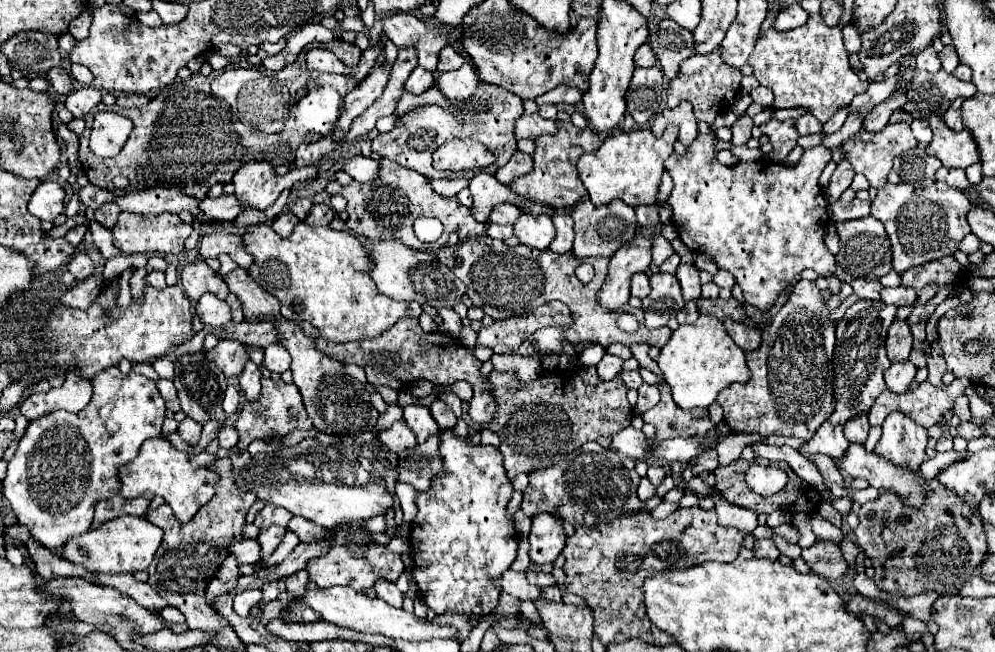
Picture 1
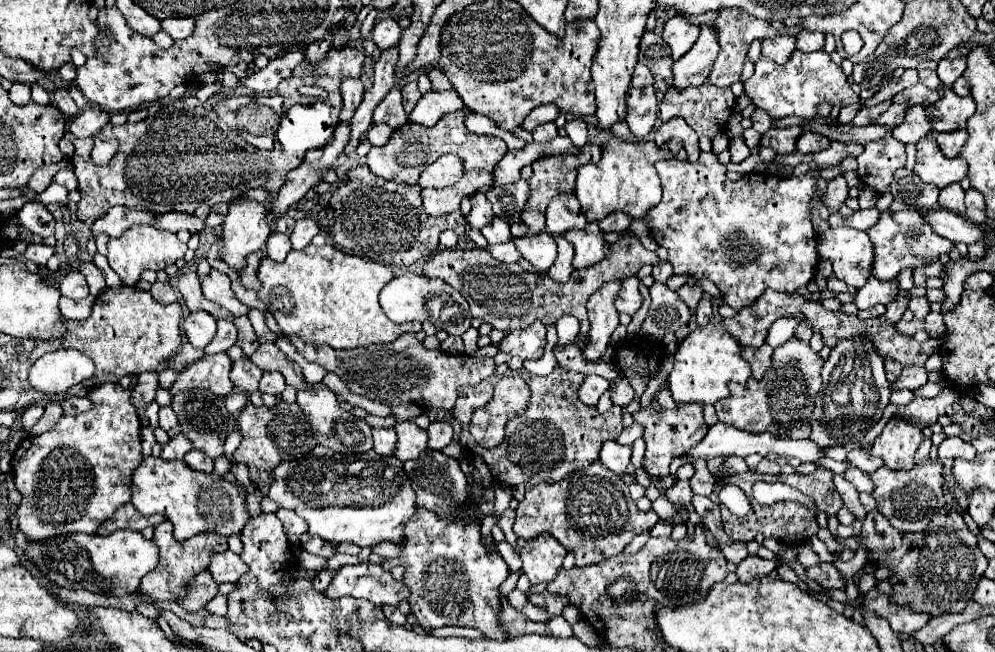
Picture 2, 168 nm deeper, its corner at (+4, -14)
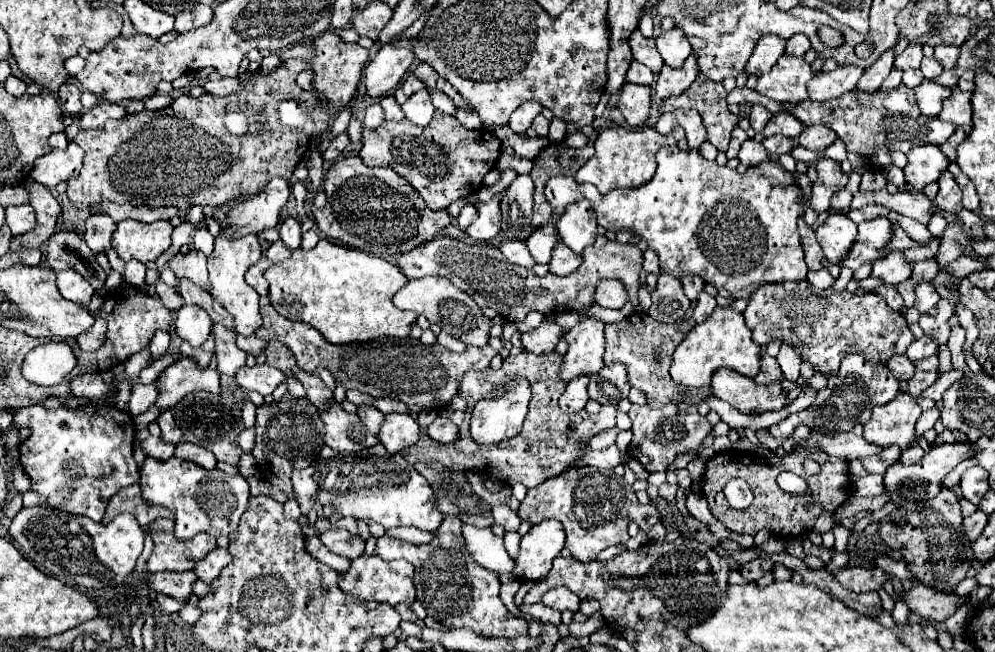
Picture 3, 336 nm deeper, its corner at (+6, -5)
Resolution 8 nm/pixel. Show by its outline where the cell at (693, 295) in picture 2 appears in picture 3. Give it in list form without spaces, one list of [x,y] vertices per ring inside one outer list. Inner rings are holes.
[[[683,276],[681,282],[683,282],[685,296],[691,300],[691,304],[695,304],[697,302],[697,294],[705,288],[703,278],[699,278],[699,276]]]

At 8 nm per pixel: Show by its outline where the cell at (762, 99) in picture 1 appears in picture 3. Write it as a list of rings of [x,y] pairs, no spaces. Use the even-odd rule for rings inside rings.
[[[753,104],[751,114],[749,114],[751,128],[753,128],[755,132],[761,132],[761,130],[765,128],[765,124],[769,122],[769,118],[771,118],[771,116],[773,116],[773,114],[771,114],[767,108],[763,108],[761,104]]]

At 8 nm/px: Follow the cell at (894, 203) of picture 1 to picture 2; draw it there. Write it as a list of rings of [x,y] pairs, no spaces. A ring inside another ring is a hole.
[[[909,207],[897,213],[891,213],[889,209],[879,215],[879,221],[875,227],[867,231],[867,235],[875,243],[875,267],[873,267],[873,277],[881,281],[893,281],[903,269],[917,269],[925,267],[933,261],[937,261],[941,255],[949,255],[949,251],[955,247],[949,239],[939,237],[929,223],[925,223],[923,215]]]

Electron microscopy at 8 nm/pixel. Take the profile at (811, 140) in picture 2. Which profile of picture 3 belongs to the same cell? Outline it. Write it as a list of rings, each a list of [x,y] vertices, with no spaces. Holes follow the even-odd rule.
[[[823,124],[805,128],[805,130],[801,132],[801,136],[797,138],[797,142],[799,142],[803,148],[807,148],[807,150],[817,150],[817,152],[819,152],[819,150],[825,150],[825,148],[831,146],[835,140],[837,140],[837,134],[835,134],[831,128],[823,126]]]

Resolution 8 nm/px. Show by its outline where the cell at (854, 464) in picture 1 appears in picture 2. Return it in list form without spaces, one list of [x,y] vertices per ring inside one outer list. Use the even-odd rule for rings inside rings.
[[[927,459],[921,465],[915,465],[913,471],[889,471],[887,467],[879,467],[869,473],[875,483],[873,497],[877,501],[877,509],[891,521],[891,525],[899,531],[925,531],[931,517],[945,505],[943,497],[943,477],[941,463]]]

